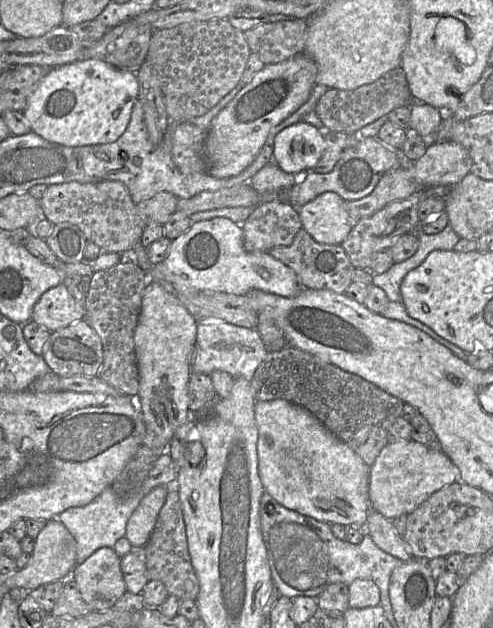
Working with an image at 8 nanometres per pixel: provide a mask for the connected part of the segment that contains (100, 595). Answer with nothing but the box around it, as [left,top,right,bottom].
[71,547,127,611]

